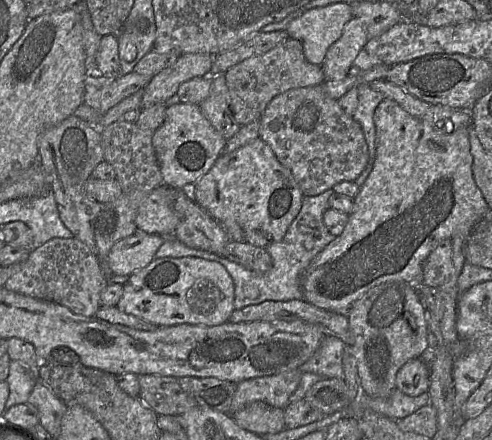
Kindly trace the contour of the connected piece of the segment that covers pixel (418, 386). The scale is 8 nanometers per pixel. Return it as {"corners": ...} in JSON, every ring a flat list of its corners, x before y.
{"corners":[[421,357,407,361,396,375,396,388,409,396,428,392,429,369]]}

